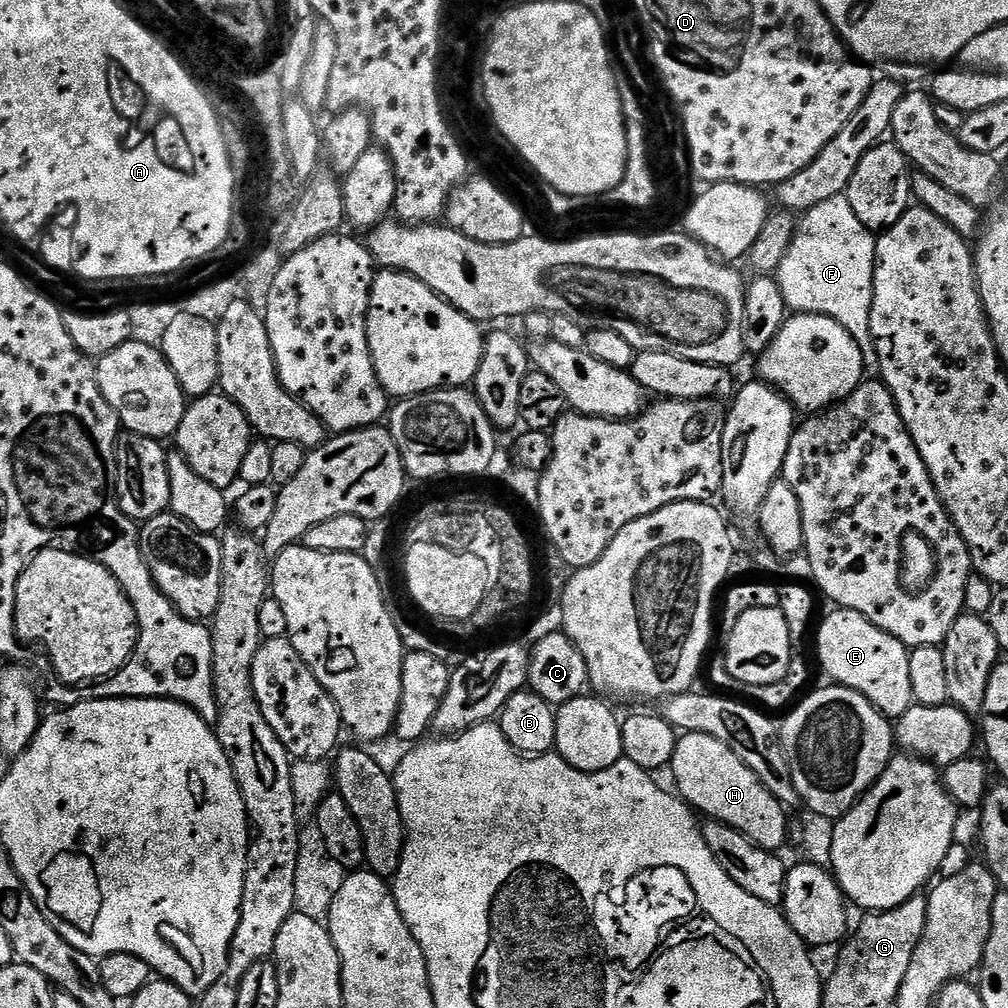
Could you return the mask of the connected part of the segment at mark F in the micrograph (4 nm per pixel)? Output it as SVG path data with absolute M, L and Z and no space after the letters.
M842 195L830 198L827 202L818 202L818 206L803 213L796 237L790 242L790 250L786 250L786 258L782 258L774 273L782 290L782 298L793 313L809 312L834 318L834 322L842 325L855 338L862 350L864 377L867 380L879 379L881 374L881 362L878 361L878 350L874 346L874 334L870 334L875 269L876 236L869 232L866 226L862 226L862 222L858 222L858 214L850 210L847 195Z

